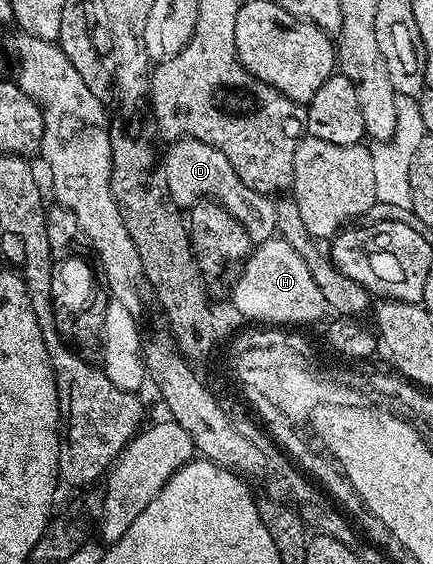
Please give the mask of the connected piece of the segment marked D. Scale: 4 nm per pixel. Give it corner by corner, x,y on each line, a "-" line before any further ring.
179,138
167,146
170,147
166,150
166,170
164,166
166,193
178,207
189,208
199,200
219,202
244,228
244,232
248,232
251,243
266,242
275,237
278,228
275,199
248,188
248,184
236,176
236,168
228,164
228,156
224,156
224,152
195,138

